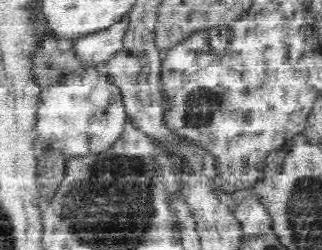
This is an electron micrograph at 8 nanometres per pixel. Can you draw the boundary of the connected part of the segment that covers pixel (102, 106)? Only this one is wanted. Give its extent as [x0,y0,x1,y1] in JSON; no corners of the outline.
[35,69,128,157]

